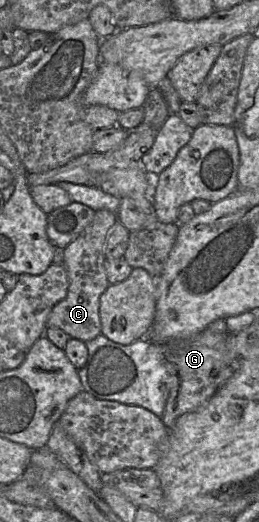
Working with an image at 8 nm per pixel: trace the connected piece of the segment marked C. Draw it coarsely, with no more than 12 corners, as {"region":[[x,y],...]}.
{"region":[[96,211],[63,249],[68,293],[47,328],[88,342],[101,334],[109,287],[105,245],[117,221]]}

